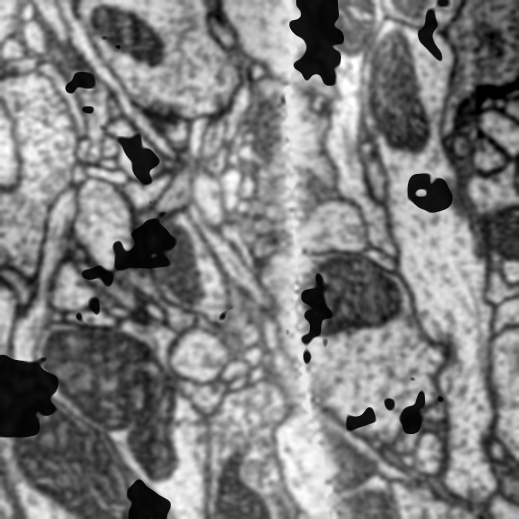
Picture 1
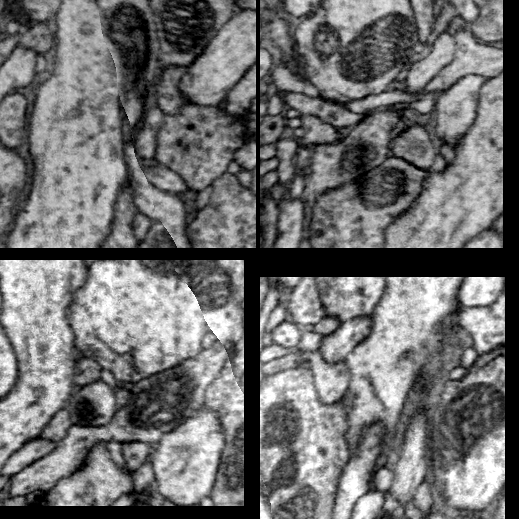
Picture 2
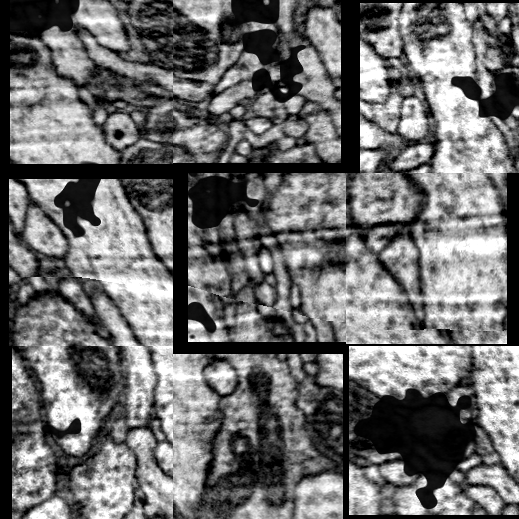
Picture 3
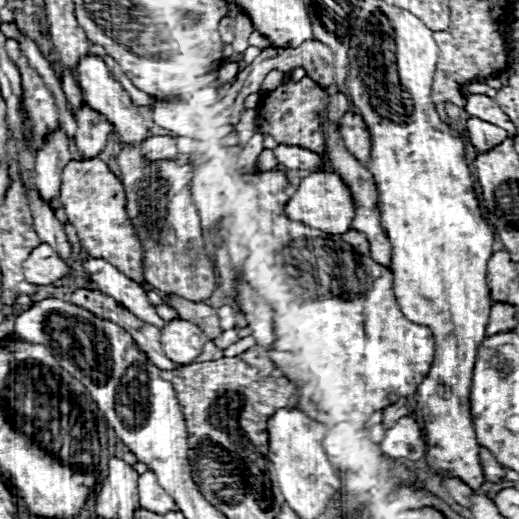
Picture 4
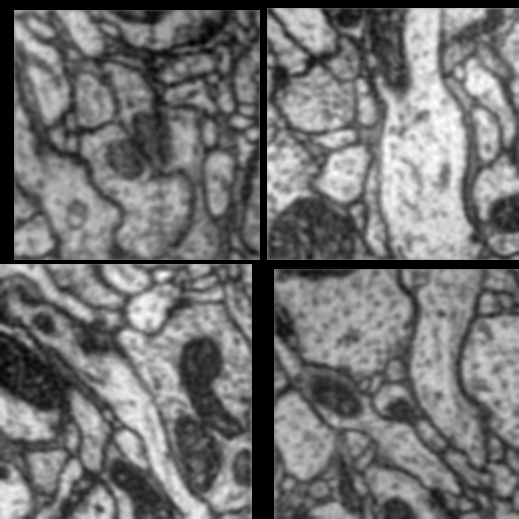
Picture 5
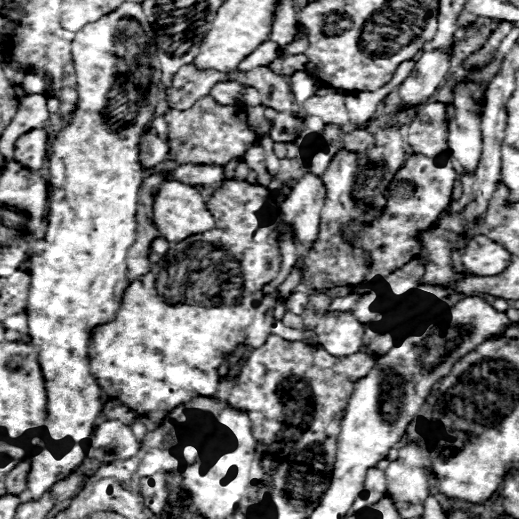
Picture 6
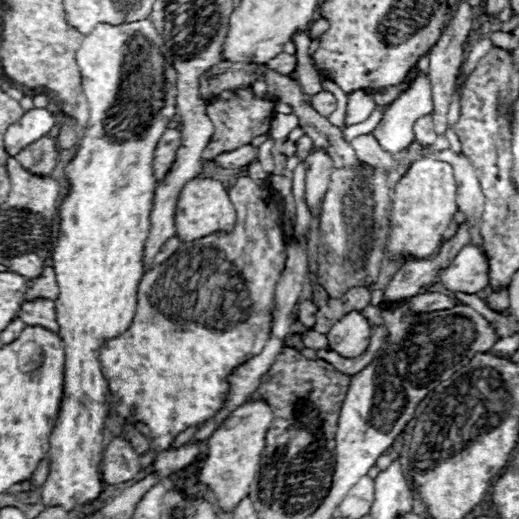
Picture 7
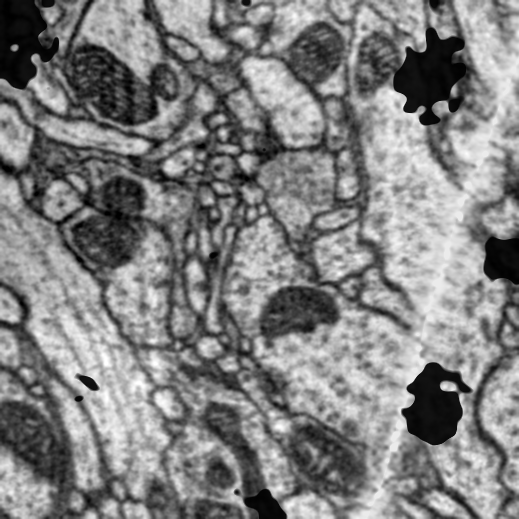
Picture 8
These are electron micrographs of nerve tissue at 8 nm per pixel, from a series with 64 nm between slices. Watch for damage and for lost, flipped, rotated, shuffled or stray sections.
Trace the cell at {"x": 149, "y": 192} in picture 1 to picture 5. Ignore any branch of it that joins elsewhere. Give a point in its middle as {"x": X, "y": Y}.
{"x": 191, "y": 93}

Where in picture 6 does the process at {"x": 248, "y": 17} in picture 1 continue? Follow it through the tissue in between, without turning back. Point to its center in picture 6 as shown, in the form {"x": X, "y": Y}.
{"x": 245, "y": 21}

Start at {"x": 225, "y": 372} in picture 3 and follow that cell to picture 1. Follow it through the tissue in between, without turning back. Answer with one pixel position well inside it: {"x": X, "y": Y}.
{"x": 198, "y": 357}

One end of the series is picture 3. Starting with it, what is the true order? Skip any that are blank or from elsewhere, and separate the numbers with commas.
3, 8, 2, 5, 6, 4, 7, 1

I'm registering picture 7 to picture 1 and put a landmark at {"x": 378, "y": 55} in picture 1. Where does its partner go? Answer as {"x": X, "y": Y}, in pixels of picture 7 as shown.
{"x": 160, "y": 58}

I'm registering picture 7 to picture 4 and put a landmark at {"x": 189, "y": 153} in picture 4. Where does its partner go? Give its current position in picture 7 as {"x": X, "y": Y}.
{"x": 336, "y": 147}

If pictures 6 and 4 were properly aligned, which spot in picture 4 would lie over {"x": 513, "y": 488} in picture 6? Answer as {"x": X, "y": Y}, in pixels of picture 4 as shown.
{"x": 6, "y": 495}

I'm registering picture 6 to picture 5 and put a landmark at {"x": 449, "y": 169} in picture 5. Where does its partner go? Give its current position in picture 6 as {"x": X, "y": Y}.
{"x": 64, "y": 185}

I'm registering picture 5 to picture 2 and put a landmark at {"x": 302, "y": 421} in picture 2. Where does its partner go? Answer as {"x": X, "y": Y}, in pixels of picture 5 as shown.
{"x": 184, "y": 354}

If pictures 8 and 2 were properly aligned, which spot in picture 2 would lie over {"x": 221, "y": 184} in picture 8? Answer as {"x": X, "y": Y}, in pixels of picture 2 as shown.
{"x": 267, "y": 144}

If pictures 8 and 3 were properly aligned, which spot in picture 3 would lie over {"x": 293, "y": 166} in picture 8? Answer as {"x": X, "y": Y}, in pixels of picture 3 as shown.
{"x": 335, "y": 102}

